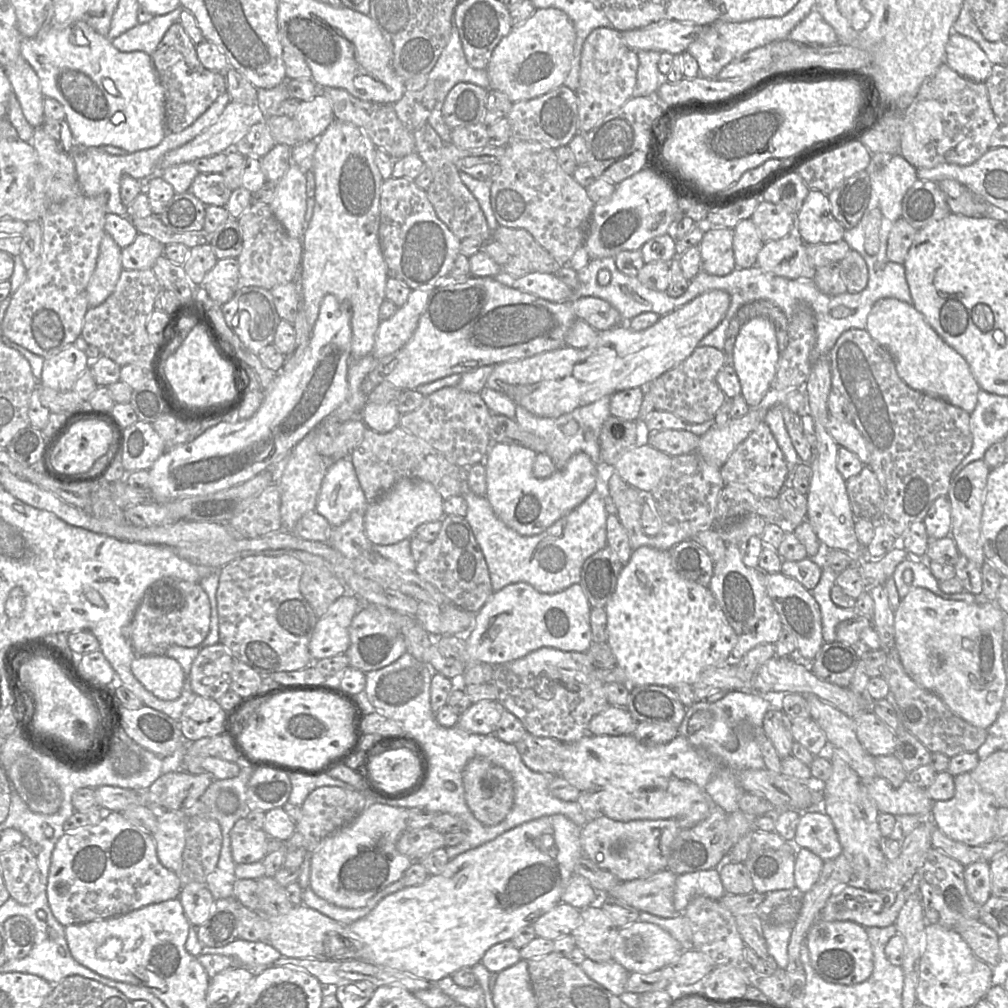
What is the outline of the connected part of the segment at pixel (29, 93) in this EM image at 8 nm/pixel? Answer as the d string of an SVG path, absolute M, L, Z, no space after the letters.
M23 57L4 66L4 69L26 120L34 128L42 127L45 123L43 111L45 97L37 73Z

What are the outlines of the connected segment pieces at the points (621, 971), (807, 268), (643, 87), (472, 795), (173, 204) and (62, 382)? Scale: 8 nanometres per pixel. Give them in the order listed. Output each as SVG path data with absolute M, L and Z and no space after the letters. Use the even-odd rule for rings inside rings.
M586 958L580 967L589 978L612 994L620 996L626 991L630 972L613 959L608 962L598 963Z
M797 234L765 242L758 254L756 266L792 280L813 280L816 271L806 252L805 243Z
M636 50L639 66L633 96L655 96L663 76L658 70L660 53L656 51Z
M482 757L471 759L462 773L465 800L473 816L485 826L495 826L510 813L515 799L512 777L502 767Z
M189 192L176 194L161 214L156 215L175 232L203 231L206 205Z
M70 345L45 359L39 384L57 391L73 390L82 372L89 367L85 351Z

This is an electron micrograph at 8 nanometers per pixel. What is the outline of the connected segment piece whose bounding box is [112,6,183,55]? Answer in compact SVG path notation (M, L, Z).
M183 7L172 12L154 16L150 21L138 24L112 40L112 45L120 52L141 51L152 55L171 25L179 20Z

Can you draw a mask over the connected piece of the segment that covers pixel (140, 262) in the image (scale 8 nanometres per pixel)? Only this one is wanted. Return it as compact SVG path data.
M138 234L129 246L122 249L121 260L124 269L151 269L163 255L164 244L151 236Z

